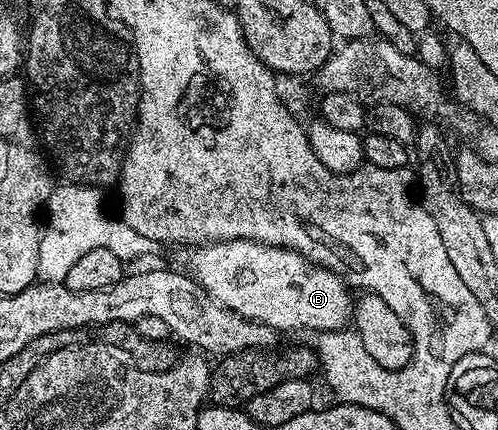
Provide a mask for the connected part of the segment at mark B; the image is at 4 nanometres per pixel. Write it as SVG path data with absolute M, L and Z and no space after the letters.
M232 240L199 245L191 254L194 255L190 258L188 270L194 281L224 309L247 318L249 322L270 326L275 332L298 329L325 332L343 329L351 321L352 290L342 275L333 274L315 262L309 262L295 250L287 250L284 246L268 246L263 242Z

